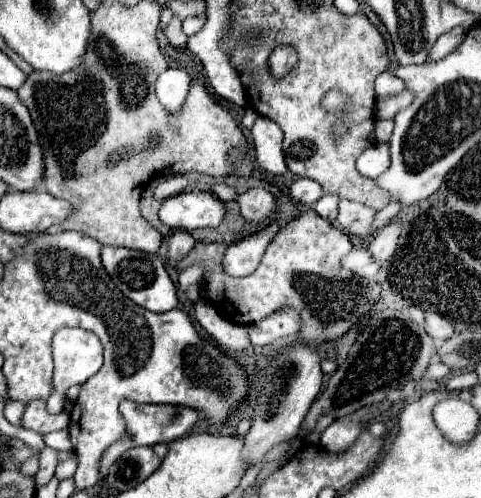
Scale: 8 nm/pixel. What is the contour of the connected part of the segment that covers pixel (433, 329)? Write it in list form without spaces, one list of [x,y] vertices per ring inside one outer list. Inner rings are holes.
[[[425,313],[425,323],[423,323],[423,329],[437,341],[445,341],[453,335],[453,327],[449,321],[445,321],[439,313]]]

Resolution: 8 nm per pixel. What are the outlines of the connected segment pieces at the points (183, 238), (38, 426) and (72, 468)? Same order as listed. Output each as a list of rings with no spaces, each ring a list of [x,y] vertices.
[[[173,231],[169,237],[167,237],[167,259],[171,263],[177,263],[181,261],[189,251],[191,247],[195,245],[195,239],[187,233],[187,231]]]
[[[31,401],[25,407],[23,413],[23,427],[33,429],[37,433],[51,433],[51,431],[61,431],[69,425],[69,415],[59,413],[59,415],[49,415],[45,409],[45,401]]]
[[[71,455],[67,461],[59,463],[55,470],[55,477],[59,477],[59,480],[67,479],[67,477],[73,477],[77,469],[77,459],[75,455]]]

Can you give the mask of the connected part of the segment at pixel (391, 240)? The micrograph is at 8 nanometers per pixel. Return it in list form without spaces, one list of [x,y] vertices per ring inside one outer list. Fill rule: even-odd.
[[[389,223],[385,229],[381,229],[369,243],[369,253],[375,257],[375,261],[383,261],[385,257],[391,257],[395,253],[397,247],[397,239],[399,239],[399,225],[397,223]]]

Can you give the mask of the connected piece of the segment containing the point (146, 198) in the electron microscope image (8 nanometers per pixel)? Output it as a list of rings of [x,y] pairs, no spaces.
[[[147,189],[147,191],[141,195],[141,213],[143,213],[143,217],[145,217],[155,229],[159,229],[159,231],[165,235],[163,225],[161,225],[161,221],[159,221],[159,217],[157,217],[157,209],[159,209],[159,201],[155,201],[155,199],[153,199],[153,193]]]

